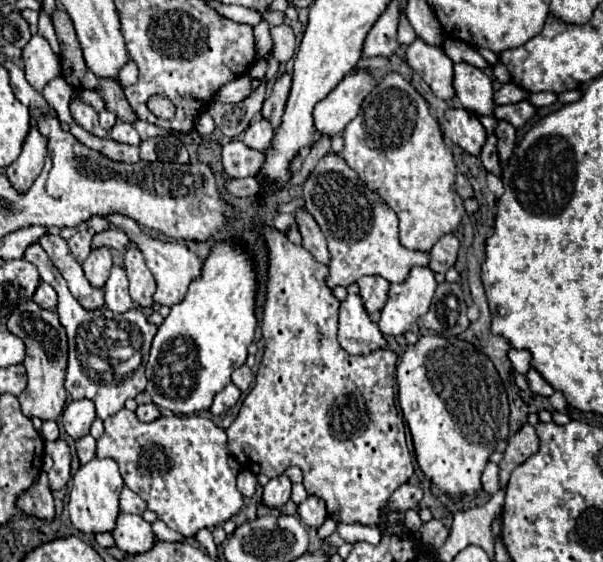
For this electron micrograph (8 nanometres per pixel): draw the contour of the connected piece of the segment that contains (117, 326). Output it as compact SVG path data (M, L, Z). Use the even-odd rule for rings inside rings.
M35 242L35 244L27 246L23 258L37 266L41 280L51 284L59 296L57 312L59 312L59 320L61 320L63 328L67 330L67 338L69 338L69 368L67 368L67 380L65 380L67 392L75 400L83 400L83 398L93 400L95 408L97 408L97 416L101 420L115 416L115 412L119 412L123 408L127 398L135 398L147 386L145 364L149 358L149 348L151 348L151 340L157 332L157 326L149 324L145 314L137 308L131 308L129 312L125 312L117 318L105 306L99 310L85 310L71 296L65 278L55 268L55 264L47 256L47 252L41 248L41 244ZM125 348L133 350L133 356L129 358L129 374L117 374L121 360L119 360L119 354L115 356L115 352L125 350Z

